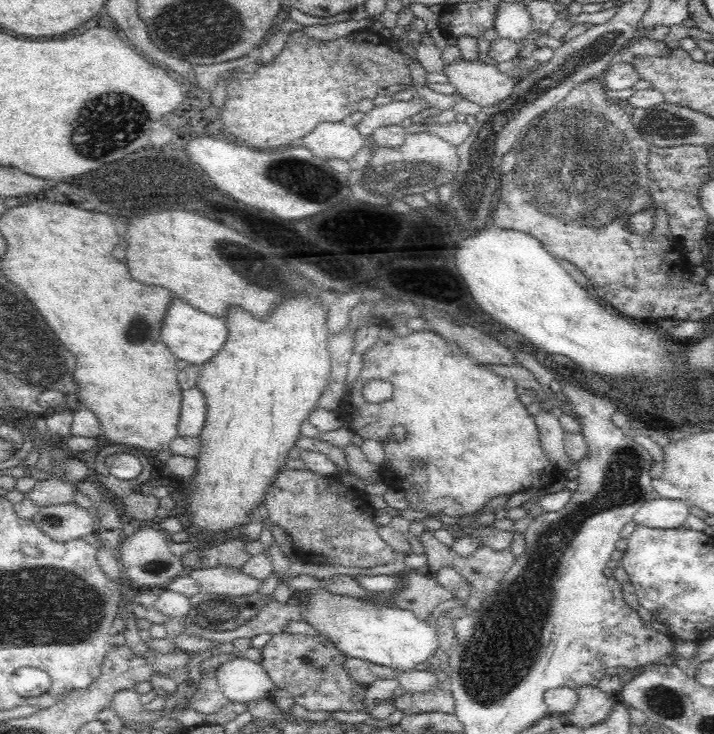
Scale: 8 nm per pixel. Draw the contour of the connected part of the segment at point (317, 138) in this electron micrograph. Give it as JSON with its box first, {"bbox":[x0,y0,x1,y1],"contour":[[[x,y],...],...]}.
{"bbox":[302,120,366,161],"contour":[[[343,120],[322,122],[310,134],[302,137],[302,144],[323,160],[336,158],[348,161],[364,148],[366,140],[358,127]]]}

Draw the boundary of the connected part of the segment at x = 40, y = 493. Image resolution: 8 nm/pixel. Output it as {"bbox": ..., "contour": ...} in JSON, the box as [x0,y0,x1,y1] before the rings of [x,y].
{"bbox":[26,476,76,507],"contour":[[[50,476],[49,479],[38,481],[26,497],[40,507],[47,507],[74,502],[76,492],[74,484],[68,484],[56,476]]]}

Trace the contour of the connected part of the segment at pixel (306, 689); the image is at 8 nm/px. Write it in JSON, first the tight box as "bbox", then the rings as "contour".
{"bbox":[260,632,371,712],"contour":[[[282,632],[271,638],[270,642],[264,646],[260,664],[273,680],[274,688],[284,690],[287,694],[290,694],[293,699],[293,705],[300,705],[310,712],[366,712],[364,698],[366,698],[366,691],[371,684],[353,680],[349,675],[349,670],[345,668],[347,657],[332,642],[320,635],[306,636],[306,634],[287,634]]]}

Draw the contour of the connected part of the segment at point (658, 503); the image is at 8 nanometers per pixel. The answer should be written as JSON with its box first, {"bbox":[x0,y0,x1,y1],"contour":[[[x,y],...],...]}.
{"bbox":[633,498,690,528],"contour":[[[655,498],[636,510],[633,521],[648,528],[678,528],[690,516],[690,504],[681,499]]]}

